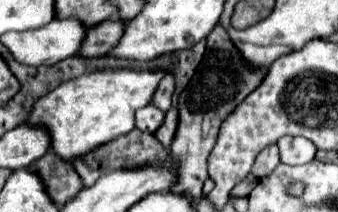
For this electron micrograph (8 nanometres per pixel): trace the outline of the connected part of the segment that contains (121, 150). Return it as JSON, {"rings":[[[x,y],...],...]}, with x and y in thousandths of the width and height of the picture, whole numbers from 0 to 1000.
{"rings":[[[391,608],[379,637],[355,637],[355,656],[331,656],[331,675],[284,693],[272,731],[249,731],[249,750],[225,750],[225,769],[213,778],[243,835],[249,882],[266,882],[314,807],[462,769],[491,731],[497,712],[473,675],[462,675],[456,637],[426,627],[414,608]]]}

